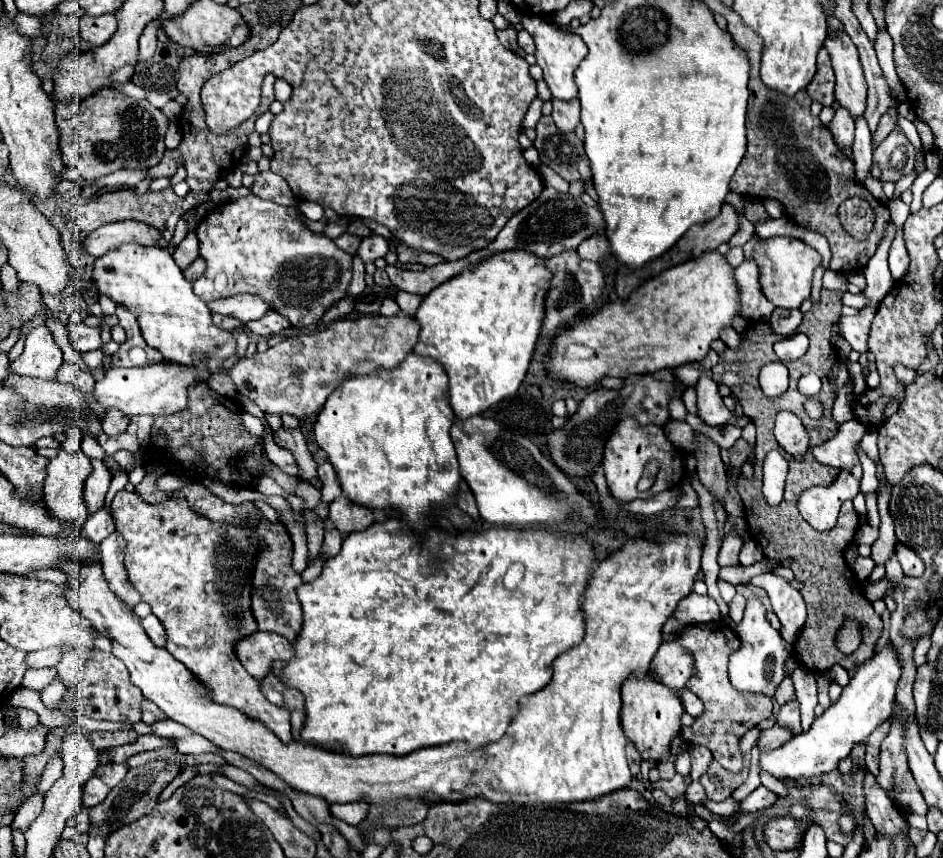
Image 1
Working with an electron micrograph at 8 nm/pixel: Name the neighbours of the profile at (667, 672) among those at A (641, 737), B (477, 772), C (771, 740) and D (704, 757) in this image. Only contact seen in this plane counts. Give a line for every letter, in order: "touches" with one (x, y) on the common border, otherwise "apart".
A: touches (661, 683)
B: touches (653, 657)
C: apart
D: apart

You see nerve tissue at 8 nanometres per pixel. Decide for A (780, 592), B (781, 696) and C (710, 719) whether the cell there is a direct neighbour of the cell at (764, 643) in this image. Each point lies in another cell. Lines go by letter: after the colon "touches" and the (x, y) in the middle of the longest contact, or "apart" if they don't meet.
A: touches (782, 637)
B: touches (778, 685)
C: touches (729, 678)

